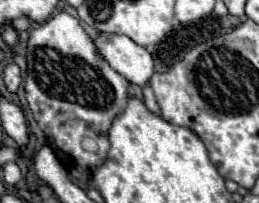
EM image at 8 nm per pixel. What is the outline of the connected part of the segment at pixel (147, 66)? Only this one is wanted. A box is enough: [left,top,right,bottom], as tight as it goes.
[93,33,153,87]

